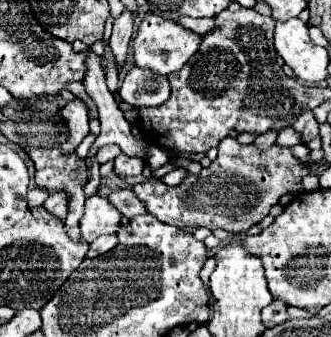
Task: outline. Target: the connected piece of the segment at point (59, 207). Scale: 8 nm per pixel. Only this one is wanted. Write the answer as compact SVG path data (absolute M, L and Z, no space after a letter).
M52 193L52 195L46 199L44 207L46 207L52 215L56 215L58 219L64 219L64 217L68 215L68 197L66 197L64 193Z

